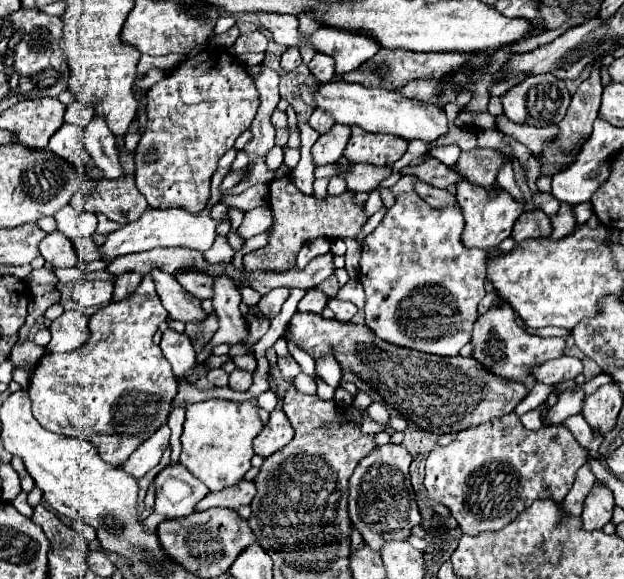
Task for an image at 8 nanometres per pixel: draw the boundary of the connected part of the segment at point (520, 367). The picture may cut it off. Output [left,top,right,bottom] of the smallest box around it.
[470,304,566,390]

